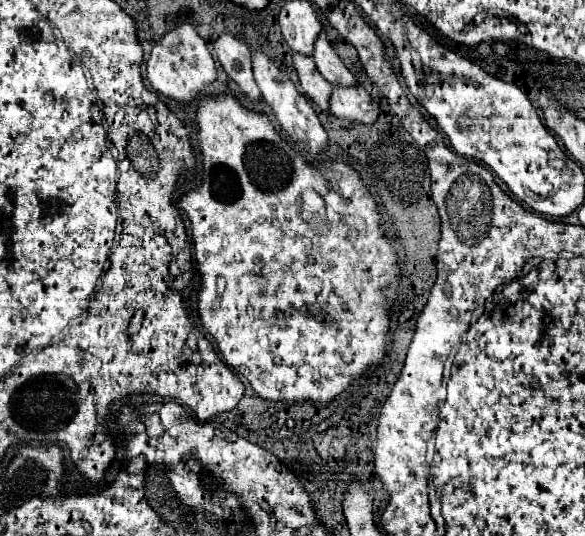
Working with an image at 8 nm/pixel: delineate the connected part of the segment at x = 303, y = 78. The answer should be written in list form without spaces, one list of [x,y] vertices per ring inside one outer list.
[[[293,54],[293,66],[299,74],[299,84],[303,88],[303,92],[313,100],[313,104],[317,104],[321,110],[327,110],[327,98],[331,96],[333,86],[319,74],[315,62],[311,56],[305,54]]]

